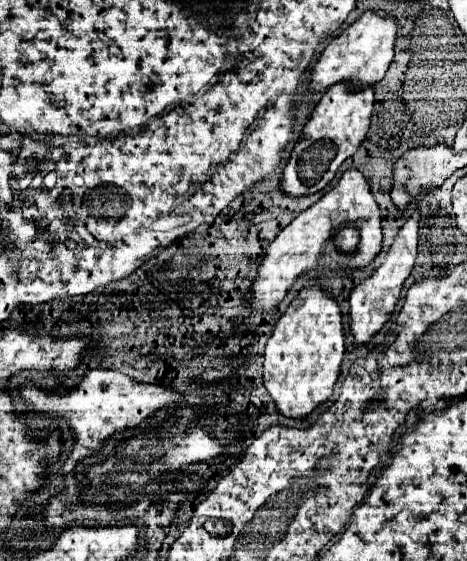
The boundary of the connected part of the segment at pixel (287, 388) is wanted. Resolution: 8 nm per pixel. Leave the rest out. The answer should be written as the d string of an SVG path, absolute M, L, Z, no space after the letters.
M321 285L303 287L297 293L297 297L291 301L287 311L279 317L263 353L263 383L271 393L273 401L277 403L279 413L293 419L301 419L309 415L319 403L327 401L339 377L343 353L345 353L345 333L343 333L343 313L339 303Z

